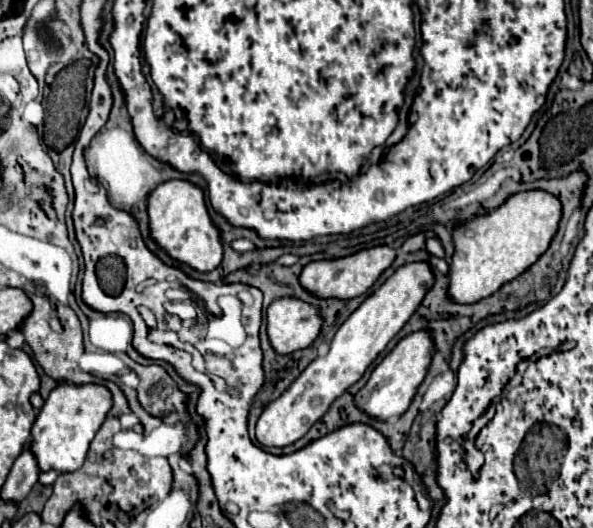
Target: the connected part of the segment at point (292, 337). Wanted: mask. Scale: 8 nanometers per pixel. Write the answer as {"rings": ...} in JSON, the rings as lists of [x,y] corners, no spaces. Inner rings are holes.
{"rings":[[[283,297],[267,309],[267,333],[271,345],[281,355],[309,347],[323,327],[323,315],[319,307],[295,299]]]}

